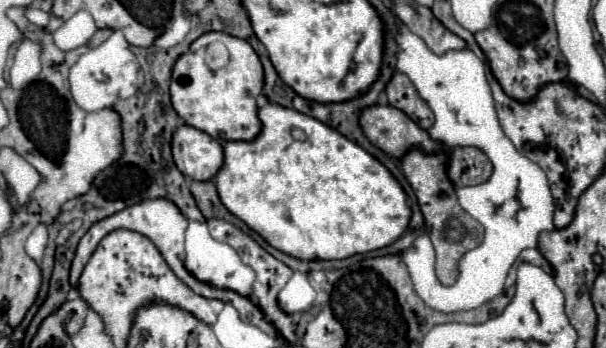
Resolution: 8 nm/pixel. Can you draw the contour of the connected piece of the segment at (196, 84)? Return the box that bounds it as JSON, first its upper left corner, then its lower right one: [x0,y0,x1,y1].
[170,31,264,143]

